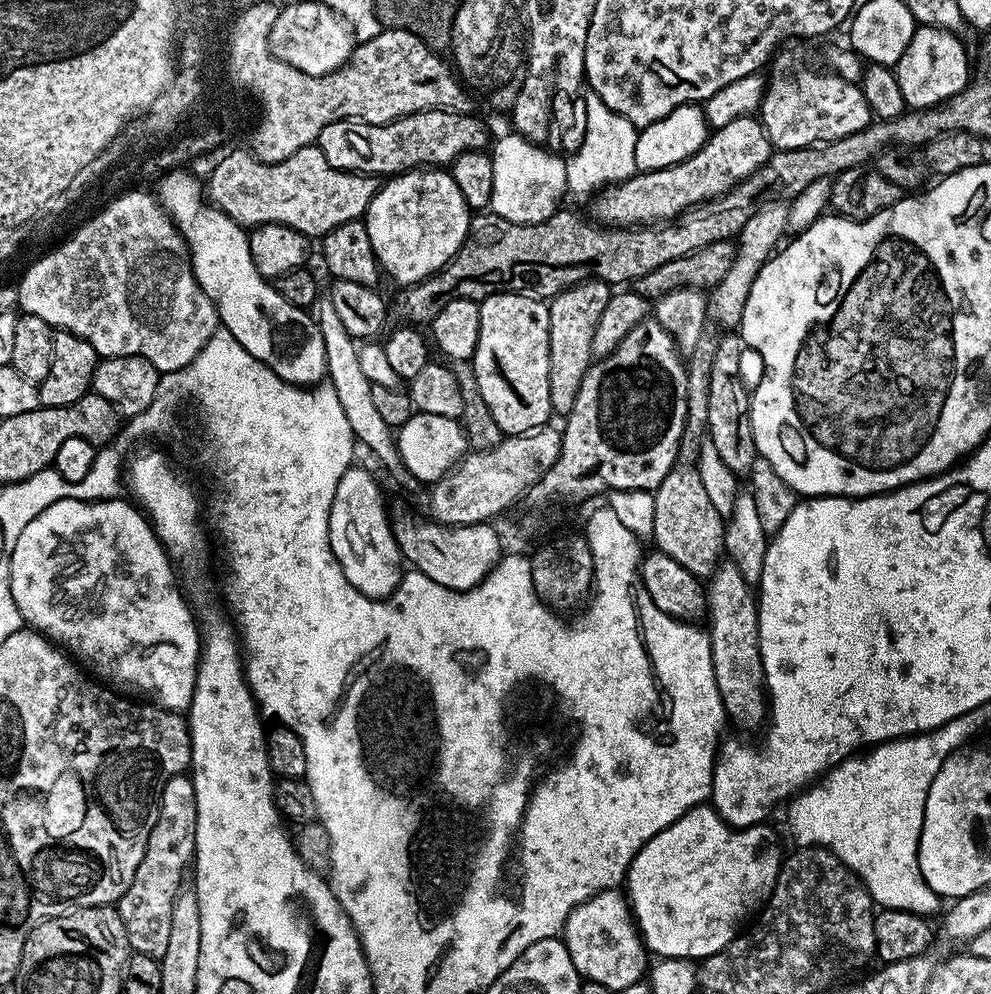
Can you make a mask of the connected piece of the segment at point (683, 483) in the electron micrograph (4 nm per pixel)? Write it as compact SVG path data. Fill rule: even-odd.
M677 466L673 468L672 472L666 474L664 481L654 490L653 500L654 524L651 539L656 540L655 547L670 558L674 558L674 562L678 562L678 566L686 566L686 570L690 570L690 574L701 578L711 577L725 555L726 520L725 517L718 514L718 510L714 510L714 505L710 502L706 489L702 487L702 478L698 478L695 467Z

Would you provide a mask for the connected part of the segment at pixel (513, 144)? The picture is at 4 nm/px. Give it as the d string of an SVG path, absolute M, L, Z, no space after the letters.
M517 134L504 136L494 144L490 148L494 166L491 211L519 224L546 222L546 218L550 218L561 207L560 199L568 192L567 163L548 152L543 152L544 148L539 143L532 143Z

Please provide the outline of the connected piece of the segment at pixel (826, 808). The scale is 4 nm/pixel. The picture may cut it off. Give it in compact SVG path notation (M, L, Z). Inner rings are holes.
M969 715L962 716L938 726L933 732L886 740L829 768L819 782L803 789L791 801L795 843L829 848L845 866L860 875L860 881L868 887L873 901L881 909L901 908L907 912L917 912L925 918L931 917L931 912L939 910L942 900L920 872L920 835L926 814L926 794L938 770L942 770L942 762L946 762L951 752L973 739L970 721Z

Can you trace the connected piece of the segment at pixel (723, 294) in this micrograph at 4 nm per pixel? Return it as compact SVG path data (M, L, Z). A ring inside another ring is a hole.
M772 201L761 204L756 209L753 217L746 222L737 237L736 256L730 269L727 270L723 280L711 289L708 301L708 318L717 325L722 324L724 329L735 329L740 322L742 310L745 308L746 298L749 297L750 286L757 277L762 266L773 255L777 246L781 243L780 238L787 233L787 214L789 205L783 201Z

